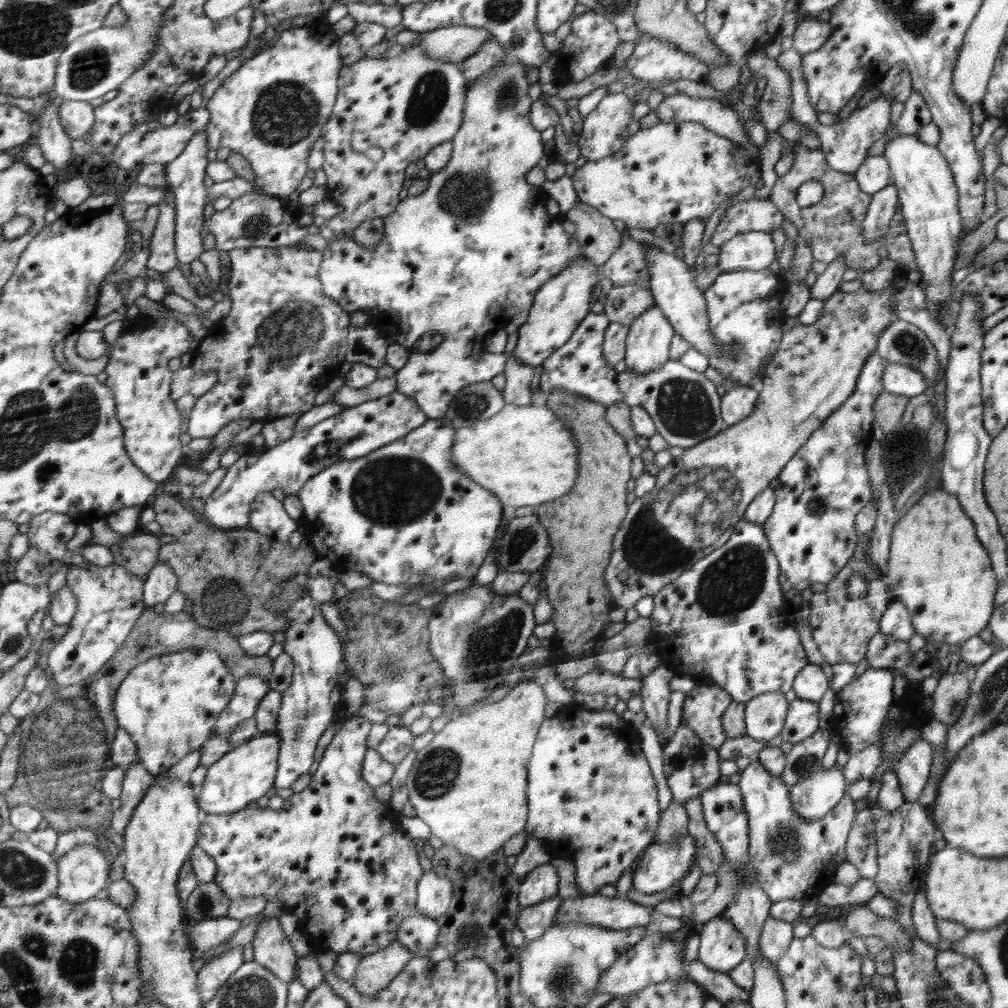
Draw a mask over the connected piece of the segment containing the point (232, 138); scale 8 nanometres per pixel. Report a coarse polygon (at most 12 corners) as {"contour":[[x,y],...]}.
{"contour":[[324,19],[284,27],[205,103],[214,150],[287,199],[343,68]]}

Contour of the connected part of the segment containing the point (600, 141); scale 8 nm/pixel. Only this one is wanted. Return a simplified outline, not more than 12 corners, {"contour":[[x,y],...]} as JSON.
{"contour":[[608,93],[576,136],[587,161],[607,159],[631,138],[632,104]]}

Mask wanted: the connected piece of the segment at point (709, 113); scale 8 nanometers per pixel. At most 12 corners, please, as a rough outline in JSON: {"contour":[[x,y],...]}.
{"contour":[[664,97],[660,123],[700,122],[748,147],[759,159],[737,112],[712,98]]}

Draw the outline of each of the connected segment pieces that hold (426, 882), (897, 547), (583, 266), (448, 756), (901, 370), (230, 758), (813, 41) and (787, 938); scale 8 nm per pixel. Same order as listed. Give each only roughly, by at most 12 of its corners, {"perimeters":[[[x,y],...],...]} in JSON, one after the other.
{"perimeters":[[[434,871],[419,880],[416,912],[438,920],[451,904],[452,882]],[[923,495],[885,578],[925,640],[966,643],[1000,583],[959,499]],[[586,257],[540,287],[512,356],[534,369],[588,315]],[[521,681],[452,718],[406,780],[444,845],[526,830],[546,695]],[[890,363],[883,388],[911,397],[928,381],[911,365]],[[259,732],[209,767],[208,814],[235,813],[275,786],[282,738]],[[802,17],[793,50],[803,56],[828,41],[828,22]],[[768,915],[761,954],[776,964],[790,947],[792,924]]]}

